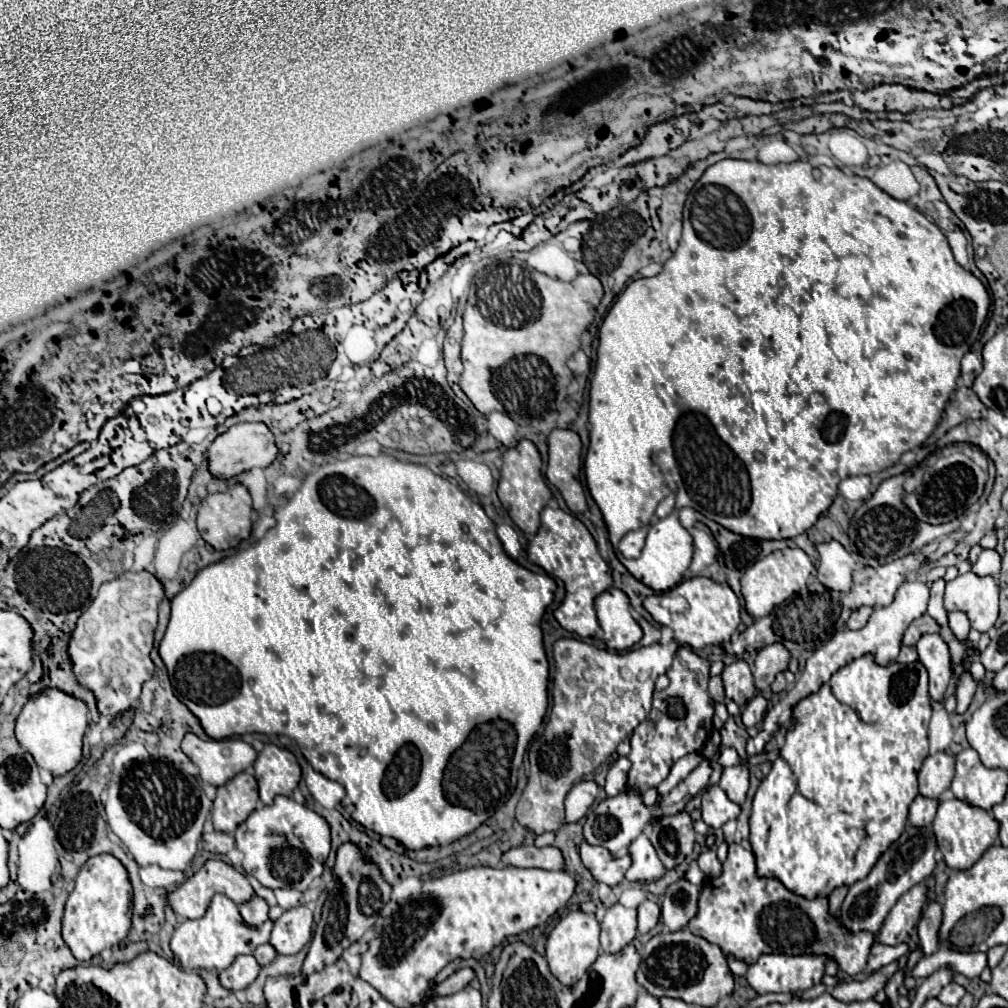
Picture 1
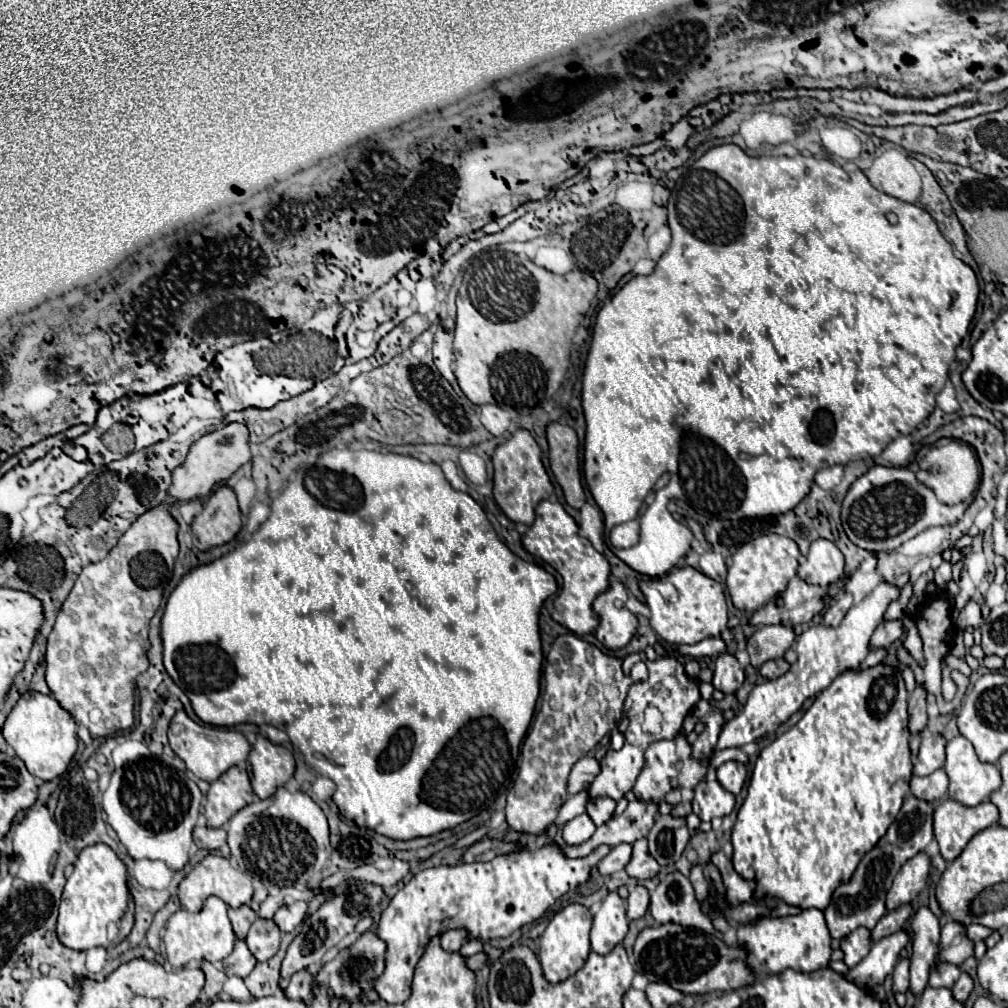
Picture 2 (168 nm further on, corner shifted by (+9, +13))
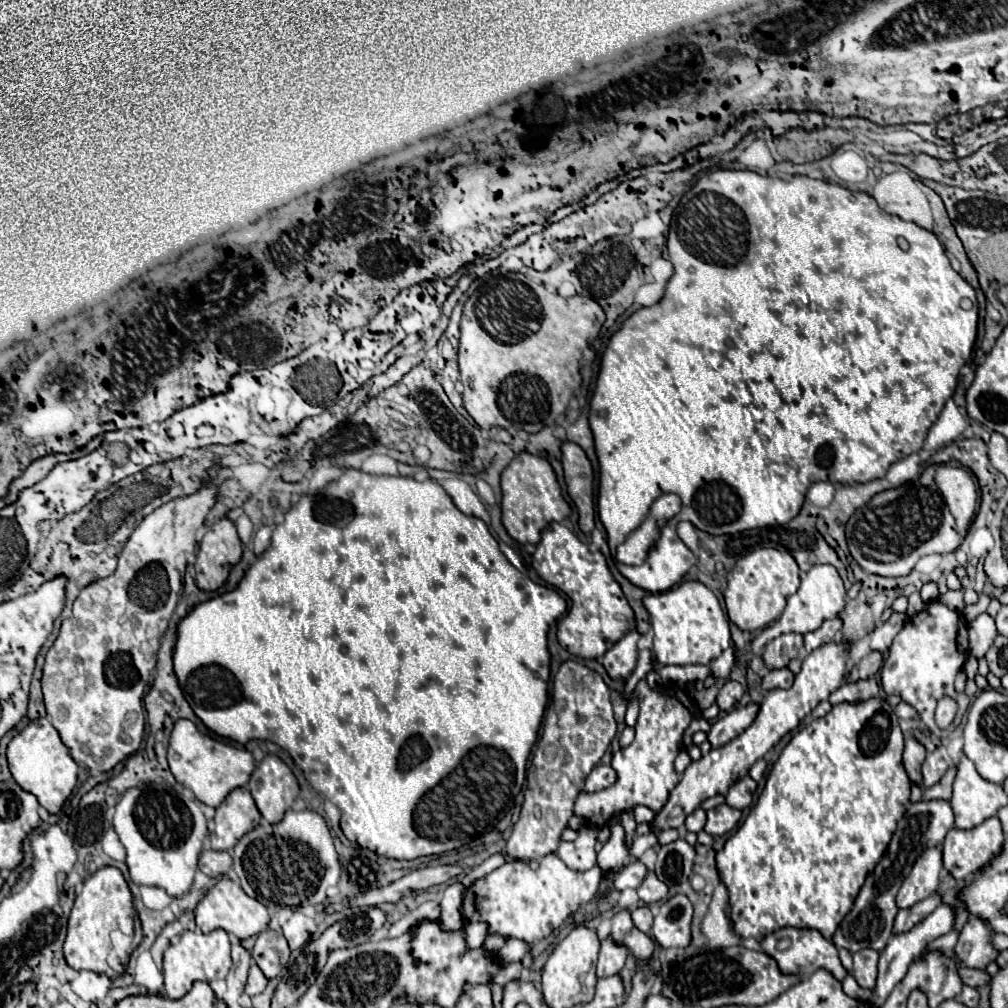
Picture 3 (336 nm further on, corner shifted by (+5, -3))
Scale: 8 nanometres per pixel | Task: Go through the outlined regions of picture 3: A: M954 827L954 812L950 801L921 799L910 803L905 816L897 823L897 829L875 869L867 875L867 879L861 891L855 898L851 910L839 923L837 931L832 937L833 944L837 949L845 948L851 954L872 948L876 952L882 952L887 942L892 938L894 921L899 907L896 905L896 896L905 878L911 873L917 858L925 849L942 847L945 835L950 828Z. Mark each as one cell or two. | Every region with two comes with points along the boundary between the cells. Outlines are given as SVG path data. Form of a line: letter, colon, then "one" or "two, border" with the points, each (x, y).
A: one

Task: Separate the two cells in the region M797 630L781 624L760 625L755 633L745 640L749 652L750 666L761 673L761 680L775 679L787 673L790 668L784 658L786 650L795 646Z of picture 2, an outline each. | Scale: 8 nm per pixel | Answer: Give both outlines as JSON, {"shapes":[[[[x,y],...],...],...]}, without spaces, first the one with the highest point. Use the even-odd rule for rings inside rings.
{"shapes":[[[[781,624],[760,625],[755,633],[745,640],[750,666],[758,670],[768,660],[782,658],[790,647],[795,646],[797,630]]],[[[776,658],[774,660],[768,660],[756,670],[757,674],[761,673],[761,680],[775,679],[789,671],[790,664],[788,664],[784,658]]]]}

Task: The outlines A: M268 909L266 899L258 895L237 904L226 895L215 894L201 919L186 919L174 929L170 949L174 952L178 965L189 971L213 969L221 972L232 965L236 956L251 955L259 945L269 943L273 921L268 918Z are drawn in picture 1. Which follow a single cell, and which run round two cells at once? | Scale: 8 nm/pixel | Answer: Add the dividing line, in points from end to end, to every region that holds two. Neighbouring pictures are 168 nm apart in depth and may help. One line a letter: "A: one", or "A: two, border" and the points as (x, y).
A: two, border (238, 904), (239, 915), (247, 924), (259, 925), (268, 920)

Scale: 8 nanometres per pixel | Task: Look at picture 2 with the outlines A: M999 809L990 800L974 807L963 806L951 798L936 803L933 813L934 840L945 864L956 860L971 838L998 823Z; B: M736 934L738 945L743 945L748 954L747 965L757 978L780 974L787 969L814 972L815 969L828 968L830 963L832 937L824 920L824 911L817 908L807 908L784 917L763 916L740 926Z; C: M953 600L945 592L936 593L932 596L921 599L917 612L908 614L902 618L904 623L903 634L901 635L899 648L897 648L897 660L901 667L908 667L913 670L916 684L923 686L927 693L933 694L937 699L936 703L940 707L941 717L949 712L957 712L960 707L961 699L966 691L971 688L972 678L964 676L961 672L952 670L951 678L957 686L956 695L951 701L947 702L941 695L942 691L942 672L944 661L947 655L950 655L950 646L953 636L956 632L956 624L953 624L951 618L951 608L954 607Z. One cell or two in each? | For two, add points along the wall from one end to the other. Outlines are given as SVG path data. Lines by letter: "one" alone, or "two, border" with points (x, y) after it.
A: one
B: one
C: two, border (913, 614), (912, 622), (922, 643), (923, 660), (915, 659), (904, 647), (904, 627)

